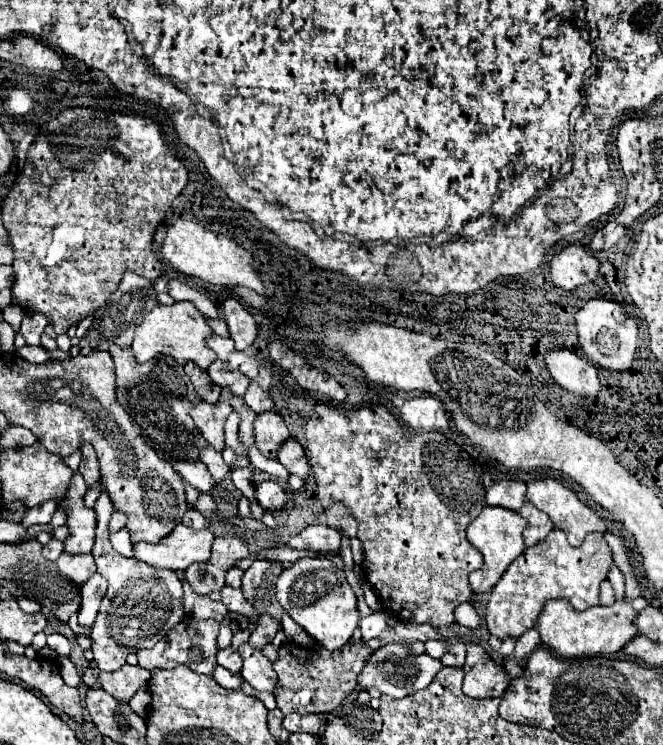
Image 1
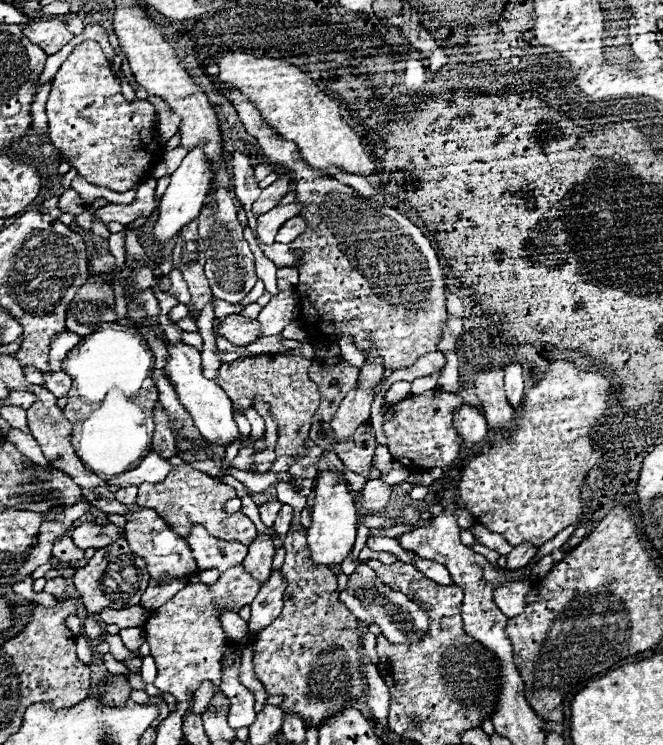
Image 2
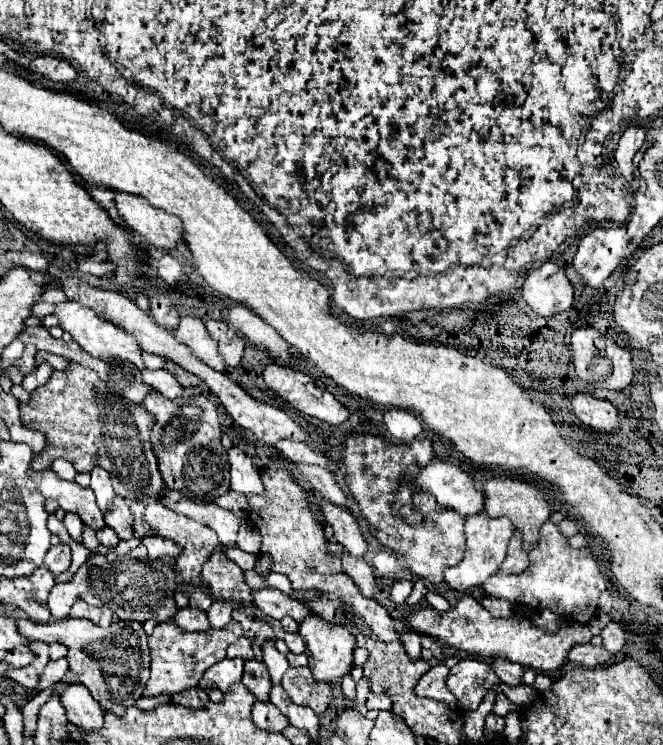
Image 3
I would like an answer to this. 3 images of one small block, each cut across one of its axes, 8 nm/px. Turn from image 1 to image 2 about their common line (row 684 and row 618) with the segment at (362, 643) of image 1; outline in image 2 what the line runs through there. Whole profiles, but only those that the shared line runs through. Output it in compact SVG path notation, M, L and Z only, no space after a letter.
M298 528L290 530L284 538L286 560L282 564L282 572L288 582L288 588L284 592L284 608L270 626L262 628L256 634L254 670L270 696L284 694L284 702L280 704L284 712L294 712L318 726L322 720L326 720L326 716L332 716L334 712L356 704L364 696L366 686L360 662L360 636L364 630L348 612L348 608L339 601L338 582L332 568L316 564L310 558L306 536L306 528Z

